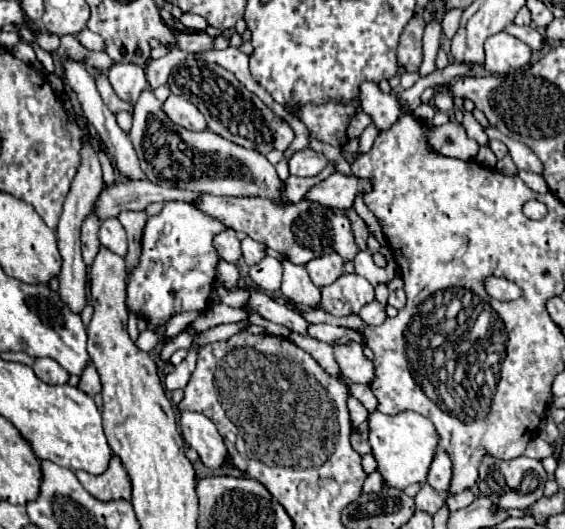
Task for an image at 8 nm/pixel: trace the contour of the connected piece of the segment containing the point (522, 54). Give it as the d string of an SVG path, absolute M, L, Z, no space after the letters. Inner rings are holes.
M496 33L486 39L484 69L490 73L506 73L528 65L532 49L508 33Z

